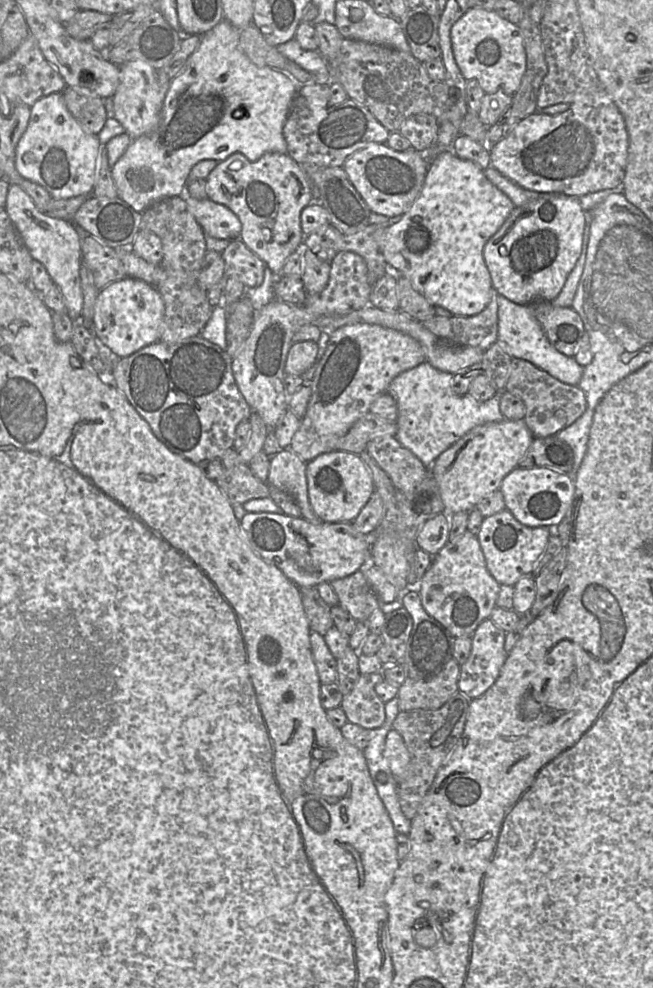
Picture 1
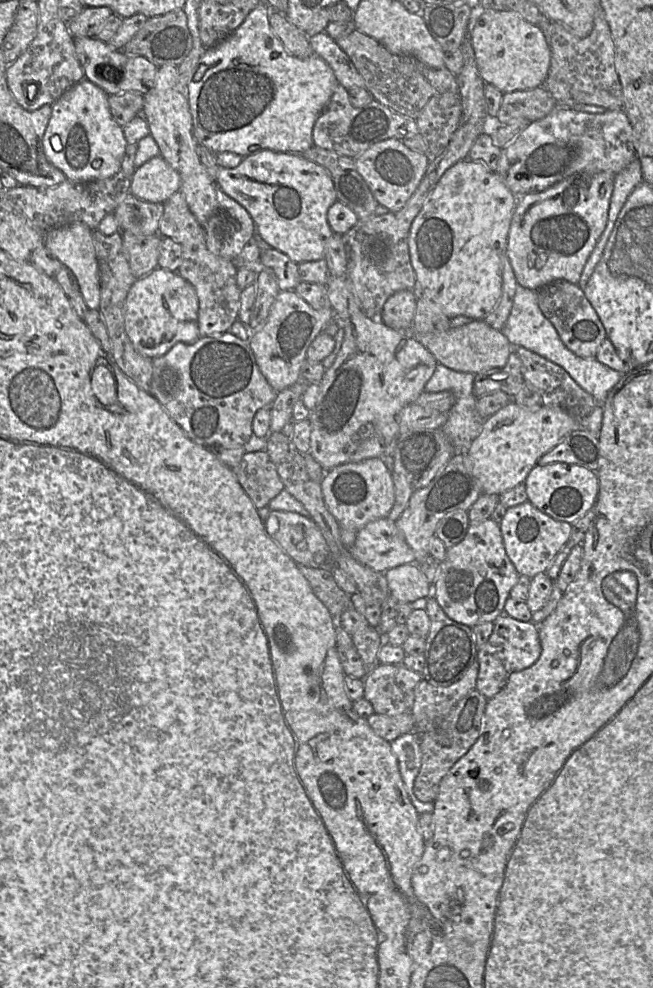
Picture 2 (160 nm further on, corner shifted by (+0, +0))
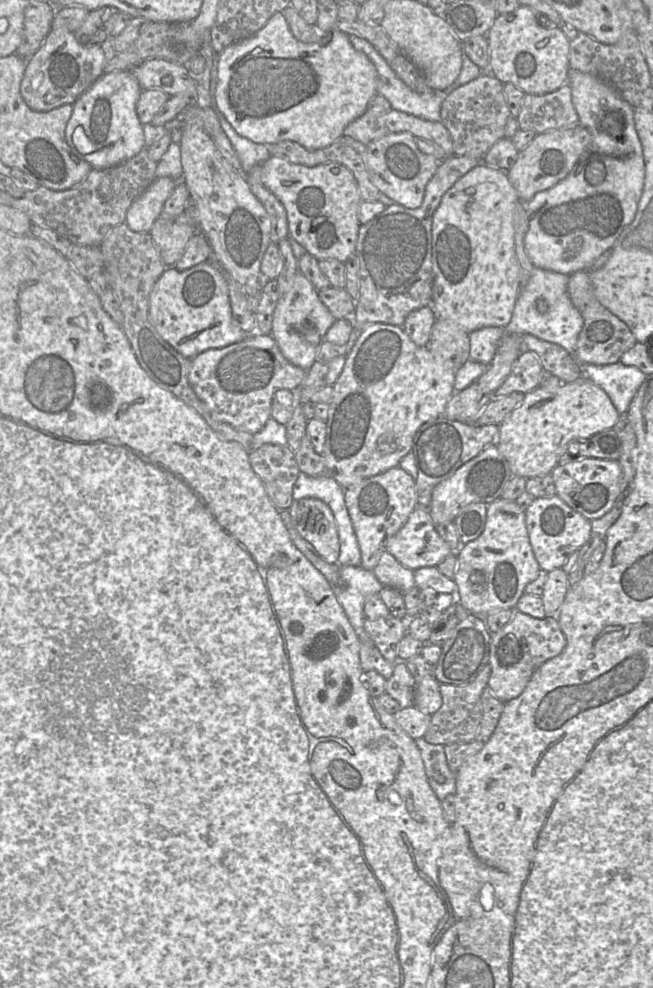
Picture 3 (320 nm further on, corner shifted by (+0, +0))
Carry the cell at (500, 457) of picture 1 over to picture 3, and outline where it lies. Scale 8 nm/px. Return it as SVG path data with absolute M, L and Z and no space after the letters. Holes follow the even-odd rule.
M581 376L574 382L562 383L554 388L535 388L524 394L522 403L499 425L499 433L494 444L507 459L514 476L532 478L550 474L561 462L570 442L589 438L604 430L612 429L621 415L606 392L590 379Z

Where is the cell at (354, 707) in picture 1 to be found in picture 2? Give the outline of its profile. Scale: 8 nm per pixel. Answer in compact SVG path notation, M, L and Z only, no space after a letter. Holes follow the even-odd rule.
M379 663L363 679L363 698L372 704L375 714L397 716L408 711L405 693L395 681L397 668Z

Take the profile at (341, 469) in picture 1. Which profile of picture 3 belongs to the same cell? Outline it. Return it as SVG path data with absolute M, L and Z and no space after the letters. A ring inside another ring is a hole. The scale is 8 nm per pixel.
M399 467L366 478L344 489L345 504L357 537L360 566L372 570L385 552L385 542L406 523L418 504L415 480Z

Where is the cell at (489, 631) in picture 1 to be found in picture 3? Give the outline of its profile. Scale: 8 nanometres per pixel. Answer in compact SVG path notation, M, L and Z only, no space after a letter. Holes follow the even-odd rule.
M515 610L511 620L491 635L487 689L504 703L518 697L533 673L546 661L558 656L565 646L566 638L555 616L539 619Z

